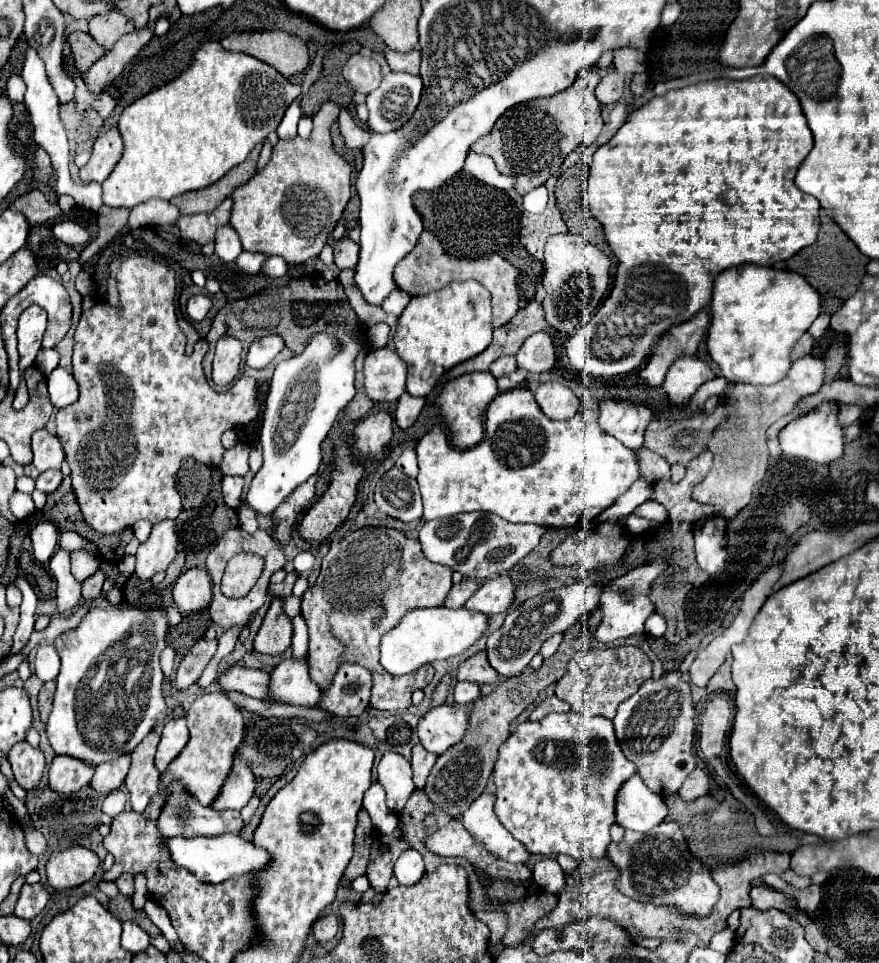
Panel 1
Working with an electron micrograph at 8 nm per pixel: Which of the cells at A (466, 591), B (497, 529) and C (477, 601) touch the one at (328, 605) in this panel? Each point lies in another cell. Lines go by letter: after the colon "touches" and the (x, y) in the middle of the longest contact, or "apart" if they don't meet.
A: touches (447, 593)
B: touches (430, 560)
C: apart

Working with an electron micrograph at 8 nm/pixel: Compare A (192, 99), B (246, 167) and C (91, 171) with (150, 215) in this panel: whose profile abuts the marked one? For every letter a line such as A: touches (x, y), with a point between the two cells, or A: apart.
A: touches (150, 200)
B: touches (175, 206)
C: apart

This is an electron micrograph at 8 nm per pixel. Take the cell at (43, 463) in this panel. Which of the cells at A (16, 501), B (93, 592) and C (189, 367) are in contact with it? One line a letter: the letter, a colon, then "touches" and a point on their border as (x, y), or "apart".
A: apart
B: apart
C: touches (62, 446)

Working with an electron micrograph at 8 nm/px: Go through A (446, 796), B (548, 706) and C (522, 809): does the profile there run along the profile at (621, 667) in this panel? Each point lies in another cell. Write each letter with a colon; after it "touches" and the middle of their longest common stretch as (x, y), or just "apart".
A: touches (568, 662)
B: touches (560, 698)
C: touches (604, 716)

